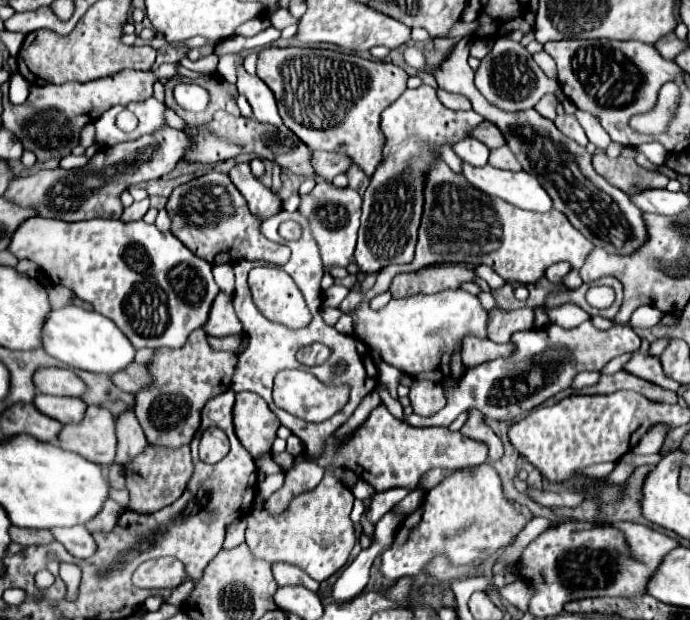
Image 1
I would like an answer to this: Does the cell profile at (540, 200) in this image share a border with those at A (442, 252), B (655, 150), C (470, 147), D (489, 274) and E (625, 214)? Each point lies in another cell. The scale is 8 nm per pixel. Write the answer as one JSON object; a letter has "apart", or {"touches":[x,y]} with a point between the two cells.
{"A":{"touches":[502,199]},"B":"apart","C":{"touches":[475,165]},"D":"apart","E":{"touches":[541,184]}}

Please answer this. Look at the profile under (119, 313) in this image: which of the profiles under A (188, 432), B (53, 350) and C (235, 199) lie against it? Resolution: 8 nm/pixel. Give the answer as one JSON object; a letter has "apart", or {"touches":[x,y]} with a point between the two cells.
{"A":{"touches":[183,345]},"B":{"touches":[117,326]},"C":{"touches":[190,249]}}

